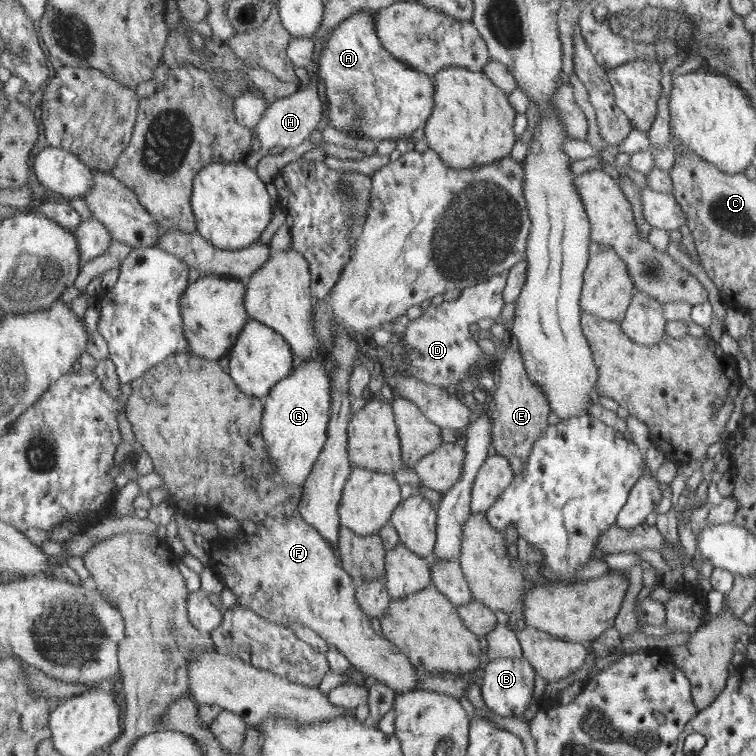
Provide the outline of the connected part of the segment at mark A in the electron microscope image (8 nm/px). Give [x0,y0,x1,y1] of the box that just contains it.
[315,10,436,141]

